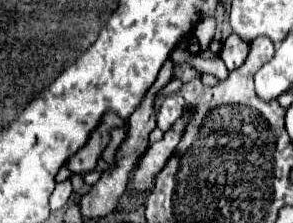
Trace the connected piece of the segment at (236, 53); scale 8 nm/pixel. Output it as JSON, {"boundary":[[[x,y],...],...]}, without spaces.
{"boundary":[[[232,33],[232,35],[224,41],[224,47],[222,47],[220,57],[222,57],[222,61],[226,63],[226,67],[232,71],[232,69],[238,69],[238,67],[246,61],[248,49],[250,49],[248,43],[242,41],[236,33]]]}

